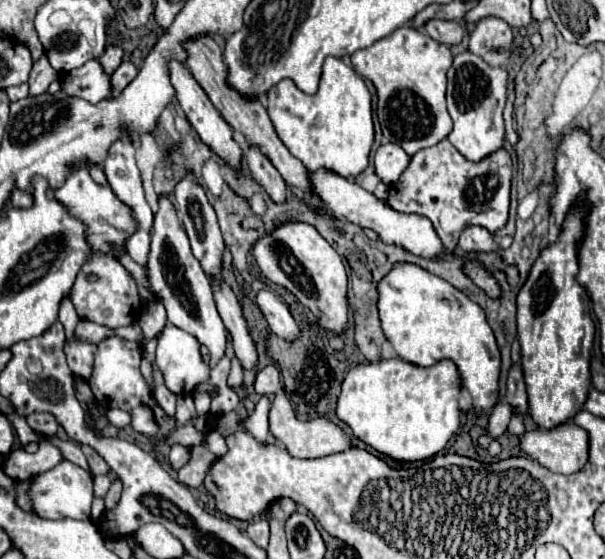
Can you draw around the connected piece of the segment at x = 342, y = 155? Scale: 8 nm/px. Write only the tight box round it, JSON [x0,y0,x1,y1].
[268,58,374,178]

